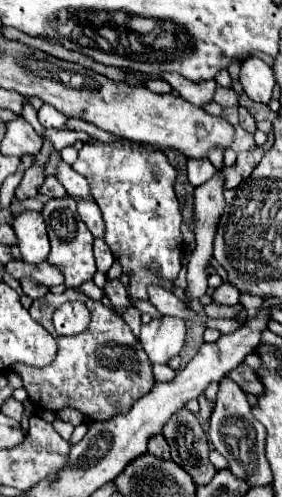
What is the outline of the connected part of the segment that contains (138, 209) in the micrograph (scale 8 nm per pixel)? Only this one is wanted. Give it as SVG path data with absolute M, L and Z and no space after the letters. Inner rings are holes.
M97 139L85 141L73 169L81 173L91 187L91 193L101 209L105 223L105 243L111 247L115 259L123 265L123 273L131 275L129 293L145 299L147 285L157 281L169 291L173 279L181 271L181 211L173 193L175 167L167 161L165 153L151 145L137 143L101 143ZM147 265L159 265L161 273L153 275Z

